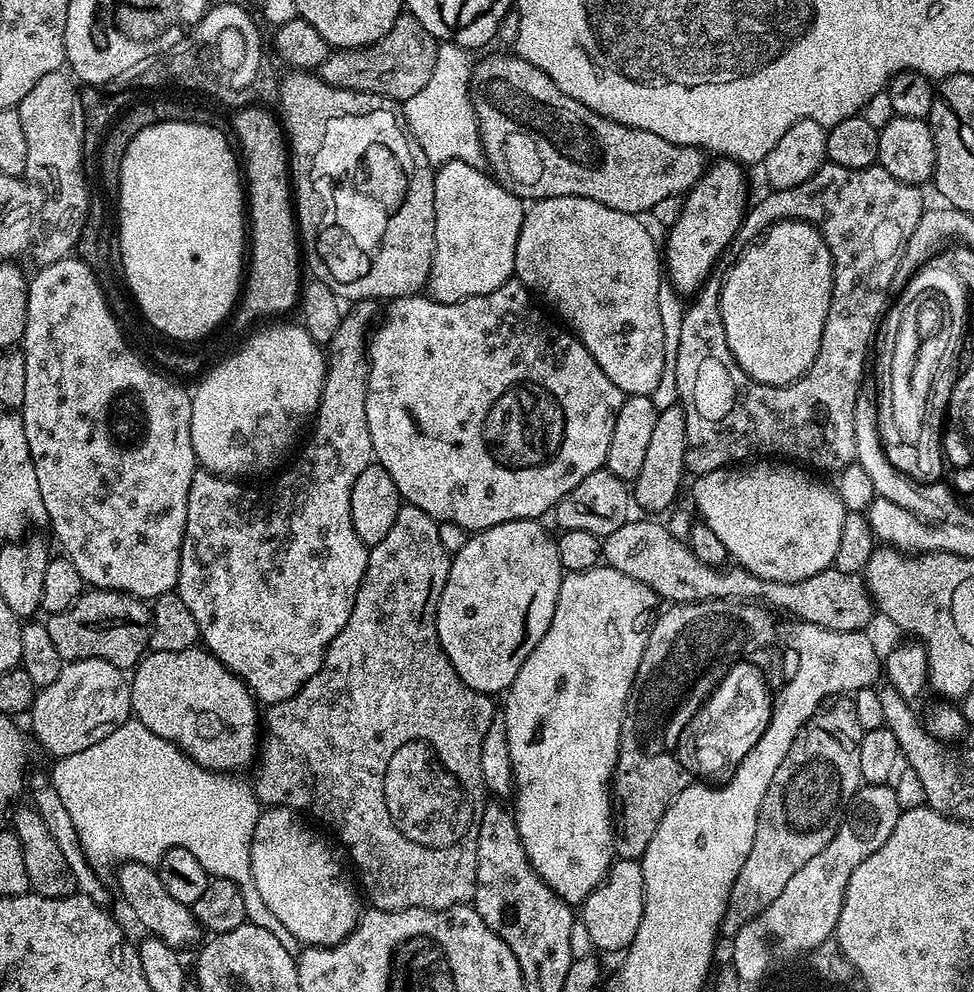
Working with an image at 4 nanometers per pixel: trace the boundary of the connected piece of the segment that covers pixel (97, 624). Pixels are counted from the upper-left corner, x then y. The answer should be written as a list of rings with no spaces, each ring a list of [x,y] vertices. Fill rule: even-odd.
[[[92,588],[66,610],[48,616],[50,638],[65,662],[102,658],[118,669],[132,670],[149,651],[148,634],[152,626],[149,605],[143,599],[110,589]]]

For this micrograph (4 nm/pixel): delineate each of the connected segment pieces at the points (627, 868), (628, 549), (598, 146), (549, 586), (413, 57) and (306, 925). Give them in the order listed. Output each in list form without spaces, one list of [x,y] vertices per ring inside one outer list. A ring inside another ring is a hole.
[[[613,859],[604,881],[584,899],[578,908],[578,920],[584,923],[584,932],[596,948],[604,952],[623,953],[638,934],[638,922],[644,913],[644,879],[640,860]]]
[[[629,518],[614,534],[603,537],[604,554],[603,563],[607,567],[626,574],[626,578],[634,578],[646,586],[650,586],[661,601],[672,604],[693,604],[699,600],[742,600],[745,602],[759,602],[777,613],[789,612],[797,616],[797,621],[806,624],[816,624],[826,630],[838,630],[839,632],[862,632],[869,626],[874,616],[872,595],[868,593],[868,585],[864,583],[864,577],[860,574],[843,573],[835,567],[822,570],[810,578],[802,578],[798,582],[774,582],[763,580],[752,572],[739,566],[723,566],[712,568],[704,562],[700,562],[693,552],[689,550],[687,543],[680,540],[664,524],[659,524],[659,519],[644,518],[648,520],[636,520]]]
[[[518,55],[488,56],[481,64],[479,61],[472,69],[470,91],[487,171],[507,192],[522,201],[577,196],[602,202],[610,210],[640,216],[651,213],[662,198],[684,196],[705,174],[706,159],[701,149],[666,142],[666,138],[658,138],[650,130],[631,128],[599,116],[582,106],[582,102],[570,98],[570,94],[562,94],[541,68]]]
[[[539,519],[511,520],[510,522],[502,522],[498,526],[483,528],[480,532],[469,535],[466,546],[462,546],[462,550],[458,550],[451,557],[452,565],[448,571],[446,586],[442,590],[440,601],[436,607],[436,629],[442,650],[446,654],[446,658],[450,658],[454,670],[458,670],[462,682],[479,692],[507,693],[509,686],[514,682],[514,678],[518,678],[518,670],[522,670],[522,662],[526,662],[530,650],[534,650],[534,646],[538,646],[538,642],[542,642],[542,634],[546,634],[546,630],[550,626],[550,618],[554,618],[554,606],[558,602],[558,590],[566,573],[564,567],[558,562],[558,546],[553,533],[548,533],[540,524],[543,523]]]
[[[401,14],[378,38],[378,42],[368,44],[364,48],[337,48],[329,51],[326,62],[318,70],[320,79],[335,88],[345,88],[366,94],[388,96],[397,102],[414,98],[426,82],[430,82],[430,74],[434,74],[434,62],[438,58],[438,42],[418,22],[418,18]]]
[[[271,806],[265,807],[260,813],[258,822],[254,826],[254,838],[252,839],[252,849],[250,850],[250,866],[254,874],[254,886],[258,886],[258,894],[262,894],[262,899],[266,902],[266,906],[270,906],[270,911],[275,914],[279,920],[282,921],[282,926],[286,926],[286,930],[290,930],[290,934],[294,934],[297,945],[311,946],[313,948],[329,948],[331,944],[342,942],[360,922],[360,913],[362,911],[362,896],[356,888],[352,885],[352,880],[348,877],[348,872],[344,869],[345,861],[339,860],[336,857],[336,852],[315,832],[312,828],[307,828],[303,824],[301,817],[293,812],[291,808],[274,808]]]

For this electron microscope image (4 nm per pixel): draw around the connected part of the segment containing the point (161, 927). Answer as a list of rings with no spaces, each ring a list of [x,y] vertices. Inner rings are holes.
[[[129,860],[121,863],[116,872],[116,882],[120,886],[120,896],[128,903],[132,916],[145,929],[145,933],[166,942],[166,946],[177,950],[185,950],[191,944],[201,943],[202,929],[194,918],[189,905],[178,902],[162,886],[162,878],[159,871],[151,864],[140,864],[137,860]]]

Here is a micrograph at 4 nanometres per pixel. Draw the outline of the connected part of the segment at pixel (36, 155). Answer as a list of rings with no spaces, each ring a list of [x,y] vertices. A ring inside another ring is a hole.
[[[61,70],[46,74],[31,88],[30,94],[22,98],[18,106],[22,118],[22,131],[26,133],[26,170],[24,176],[35,180],[44,194],[42,224],[44,220],[44,237],[31,245],[30,256],[37,260],[37,265],[53,264],[73,255],[78,238],[82,234],[82,226],[88,217],[90,199],[88,200],[88,180],[84,177],[84,115],[77,85],[67,71]]]

